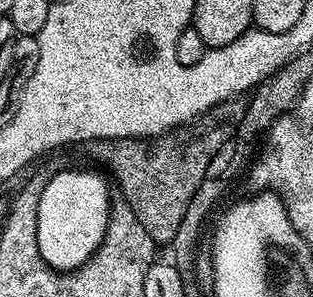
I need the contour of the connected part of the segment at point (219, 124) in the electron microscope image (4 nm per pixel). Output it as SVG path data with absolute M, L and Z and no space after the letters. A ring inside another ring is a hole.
M245 100L221 101L187 125L179 125L160 137L96 139L85 142L84 149L95 161L95 166L106 165L105 172L112 181L114 176L116 189L118 184L117 192L131 205L154 244L166 247L179 230L184 213L205 178L213 157L226 143L239 136L245 110Z

